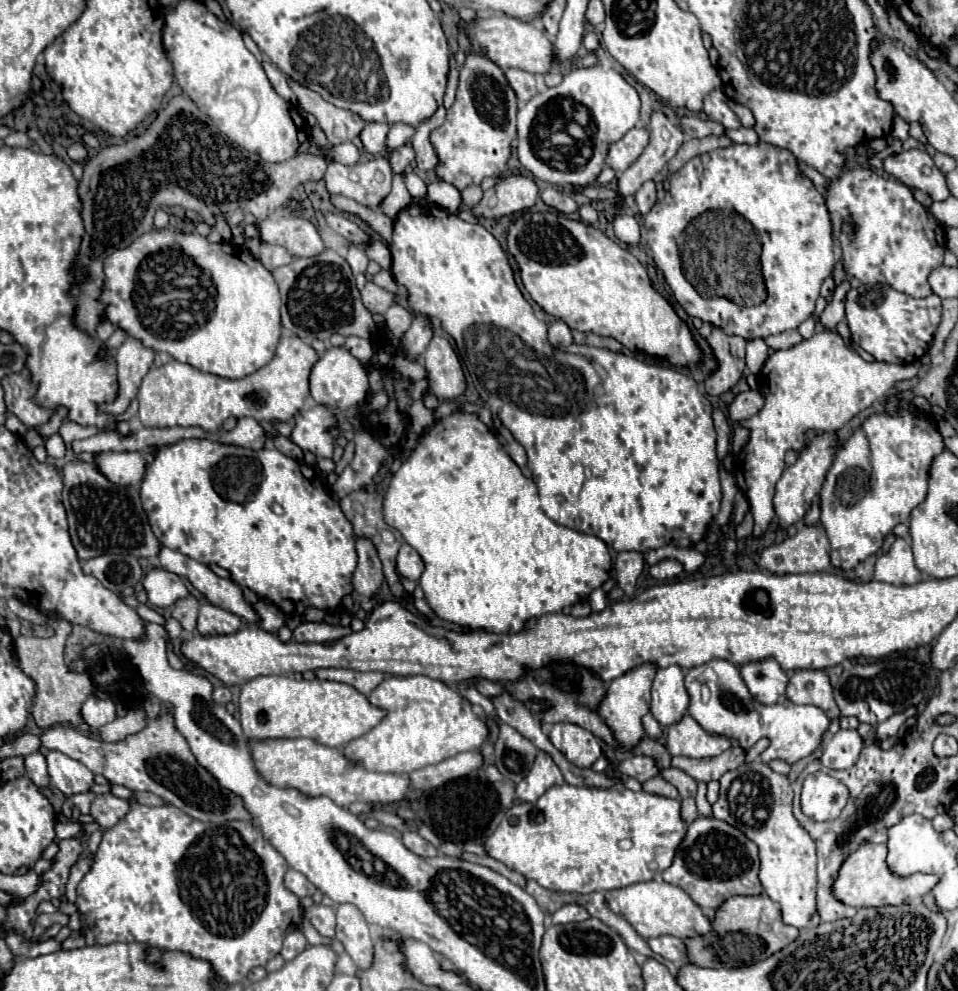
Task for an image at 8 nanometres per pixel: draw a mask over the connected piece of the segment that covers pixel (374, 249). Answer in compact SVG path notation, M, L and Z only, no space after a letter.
M371 241L369 249L365 251L367 257L375 263L381 265L381 269L389 269L391 267L391 255L389 255L389 247L383 241Z

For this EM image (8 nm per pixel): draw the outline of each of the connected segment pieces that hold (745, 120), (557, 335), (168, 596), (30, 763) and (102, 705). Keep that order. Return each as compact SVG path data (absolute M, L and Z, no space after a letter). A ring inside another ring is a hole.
M733 105L733 111L735 111L735 115L739 117L739 121L741 121L741 125L743 127L753 127L753 123L755 123L755 119L753 119L753 113L745 107L745 105Z
M555 321L555 323L549 325L549 343L551 343L553 347L559 347L559 349L563 349L563 347L567 347L567 345L573 343L571 329L567 327L567 323Z
M165 569L149 571L143 579L143 587L149 595L151 605L155 605L155 607L171 607L177 599L191 595L189 589L185 587L183 579Z
M31 753L25 757L25 769L27 777L41 789L49 787L49 775L47 775L47 761L43 753Z
M93 693L85 699L83 709L81 709L85 721L91 725L93 733L97 733L97 729L101 725L111 723L113 719L117 719L117 711L115 711L115 703L111 699L99 699Z

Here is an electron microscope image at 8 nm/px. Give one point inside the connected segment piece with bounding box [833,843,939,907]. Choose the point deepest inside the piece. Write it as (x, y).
(866, 881)

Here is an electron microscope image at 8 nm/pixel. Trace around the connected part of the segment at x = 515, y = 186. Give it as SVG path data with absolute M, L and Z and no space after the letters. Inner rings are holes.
M513 175L513 177L505 177L499 179L497 185L493 187L493 191L489 189L487 193L493 193L491 199L483 199L477 215L485 217L485 219L503 219L507 215L515 215L521 213L525 209L531 209L537 201L537 185L533 179L523 177L523 175Z

